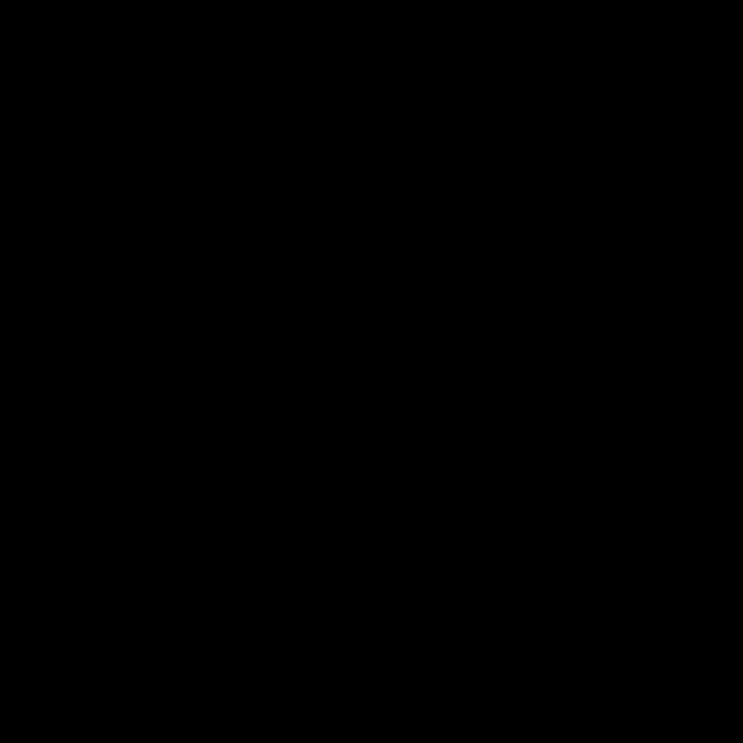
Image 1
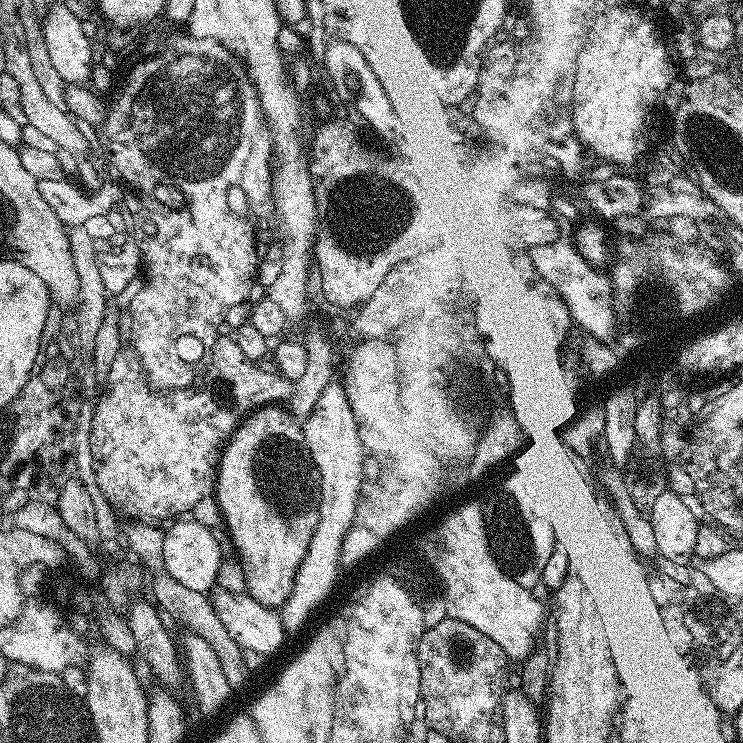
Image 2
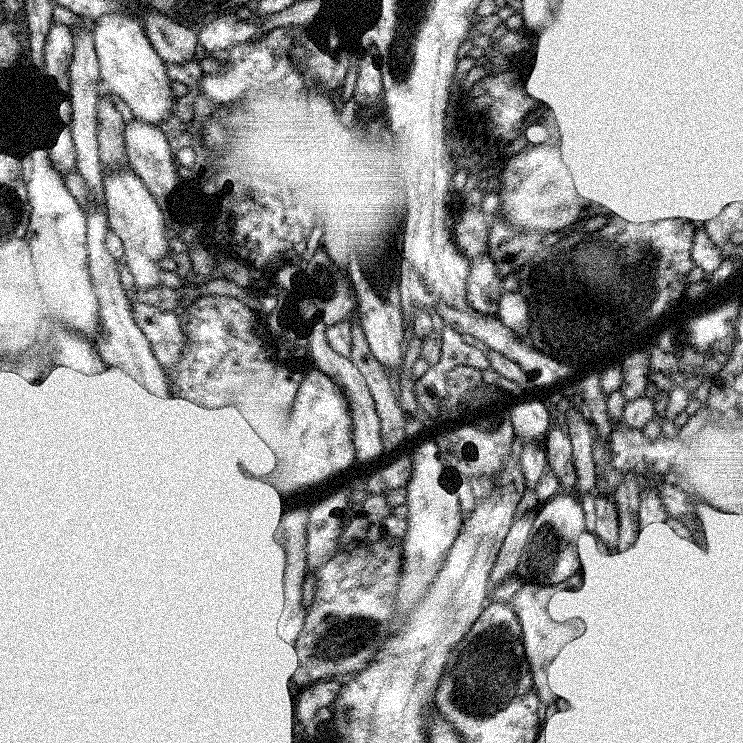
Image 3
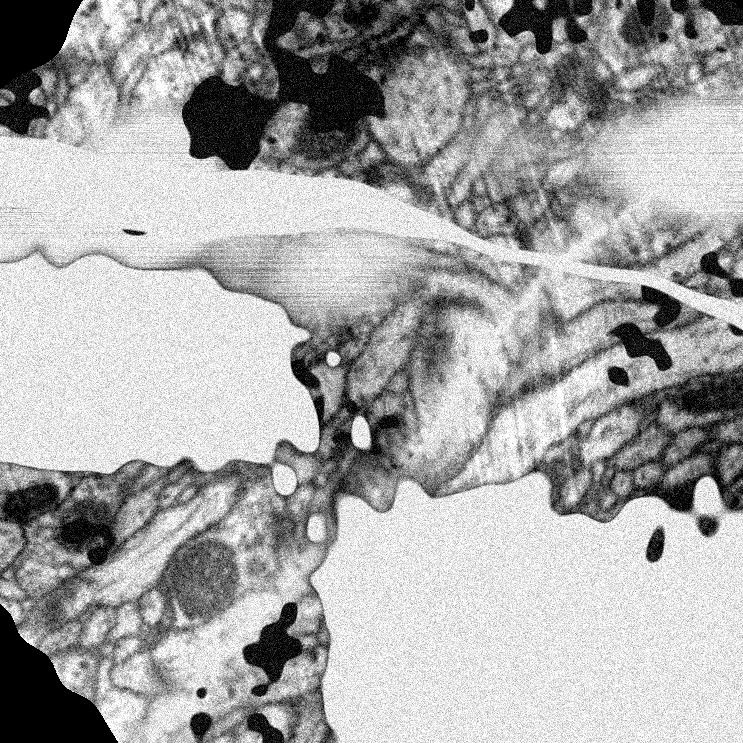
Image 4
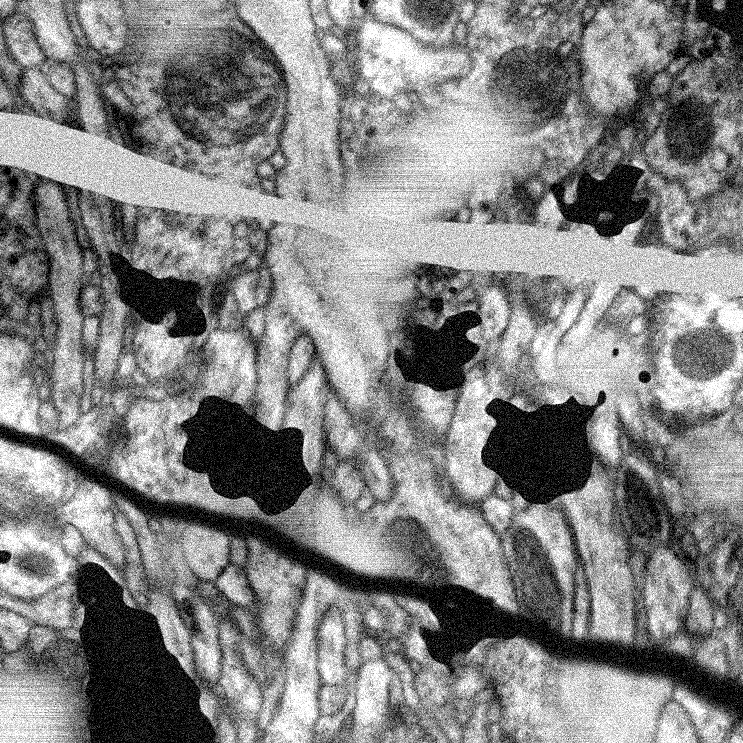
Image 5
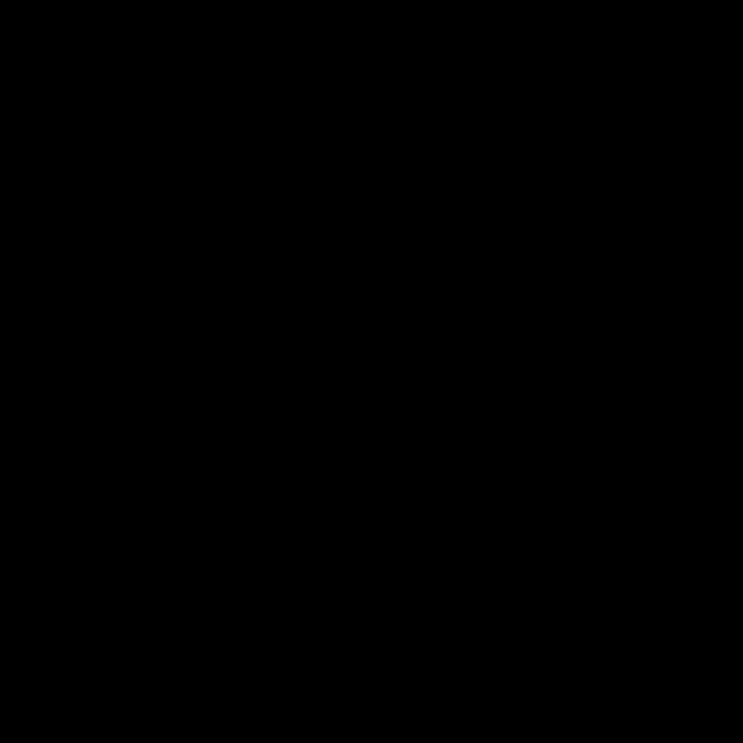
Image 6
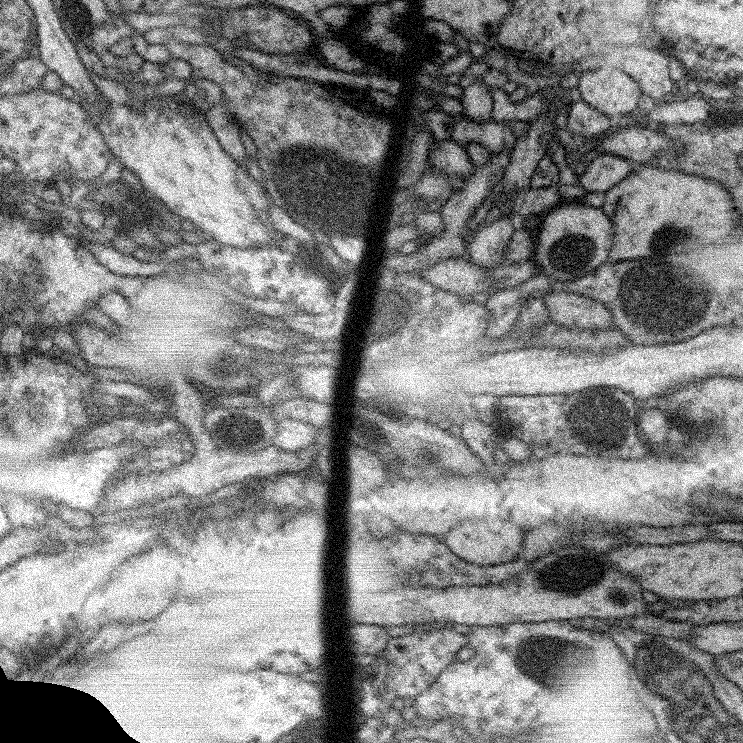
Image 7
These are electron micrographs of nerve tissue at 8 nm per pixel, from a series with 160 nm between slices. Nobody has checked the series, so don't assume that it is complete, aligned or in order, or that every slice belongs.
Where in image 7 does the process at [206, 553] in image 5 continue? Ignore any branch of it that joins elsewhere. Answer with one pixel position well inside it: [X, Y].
[482, 541]

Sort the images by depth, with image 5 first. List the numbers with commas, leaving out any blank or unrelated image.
5, 2, 3, 7, 4

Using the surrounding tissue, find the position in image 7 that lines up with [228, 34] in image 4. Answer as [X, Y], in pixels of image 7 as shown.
[300, 42]

